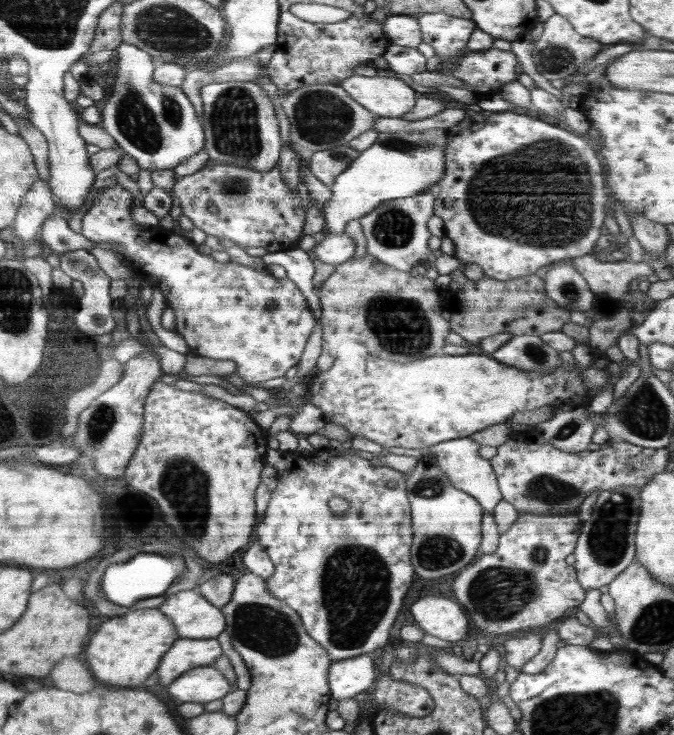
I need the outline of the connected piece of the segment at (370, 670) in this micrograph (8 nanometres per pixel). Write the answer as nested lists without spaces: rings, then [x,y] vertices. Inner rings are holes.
[[[368,653],[360,656],[332,661],[328,667],[327,682],[333,699],[352,698],[356,694],[371,690],[378,678],[374,659],[382,653]]]

